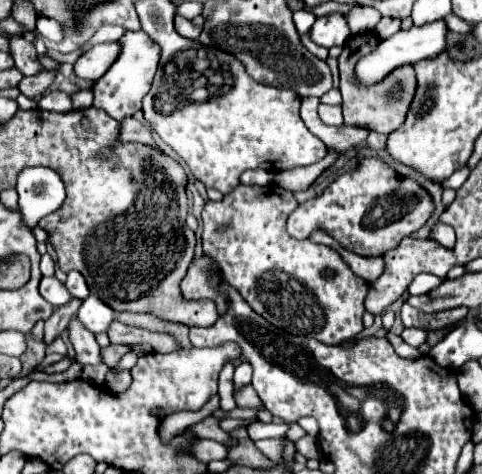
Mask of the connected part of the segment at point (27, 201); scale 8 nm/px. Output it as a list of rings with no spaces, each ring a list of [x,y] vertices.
[[[46,166],[24,168],[16,180],[16,192],[20,212],[30,228],[34,228],[40,218],[56,212],[66,198],[62,178]]]

